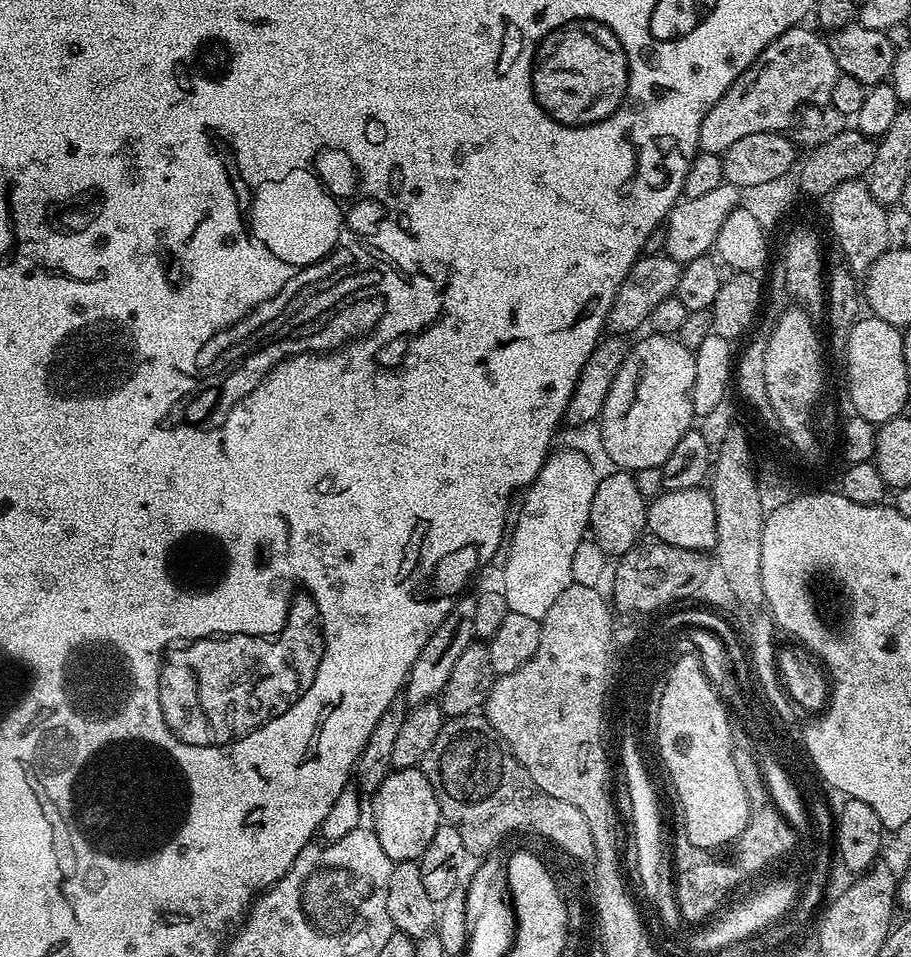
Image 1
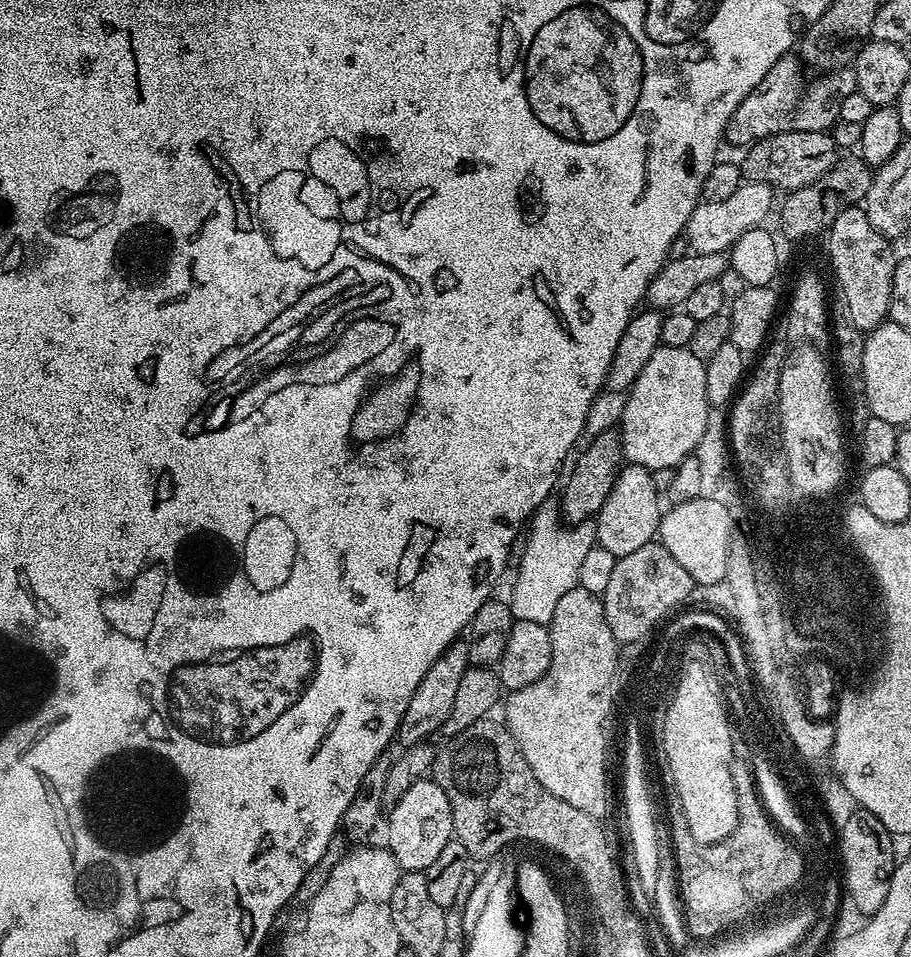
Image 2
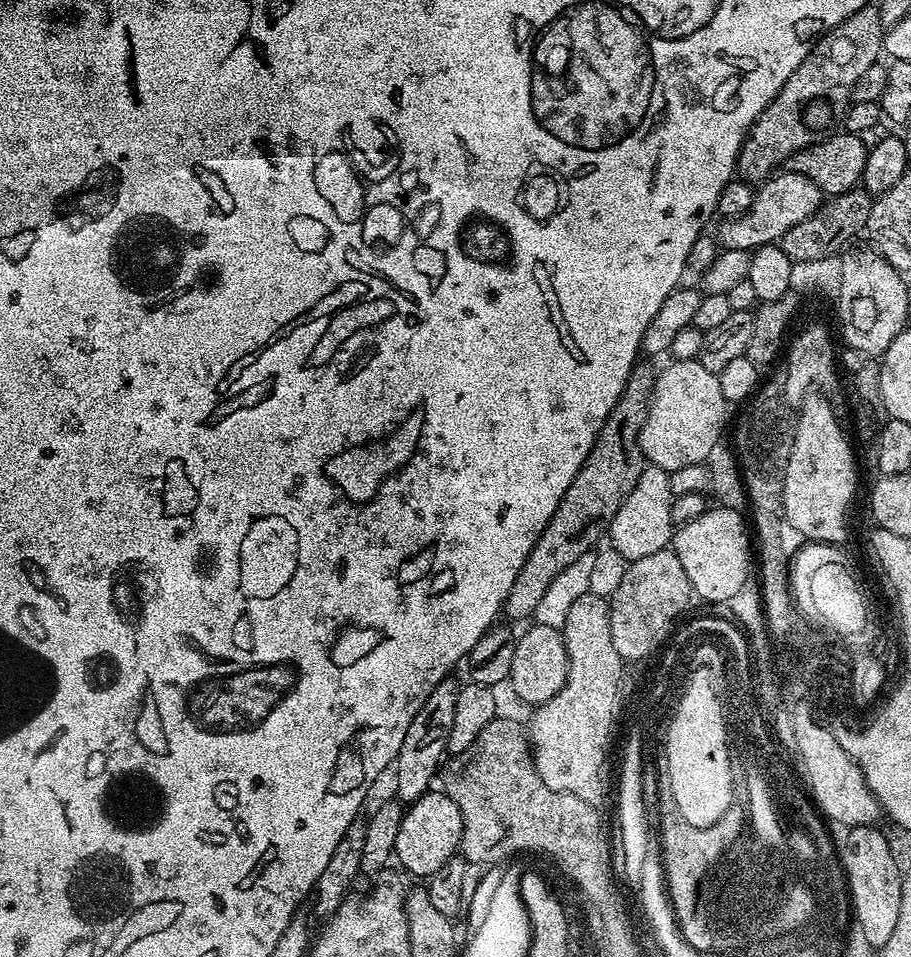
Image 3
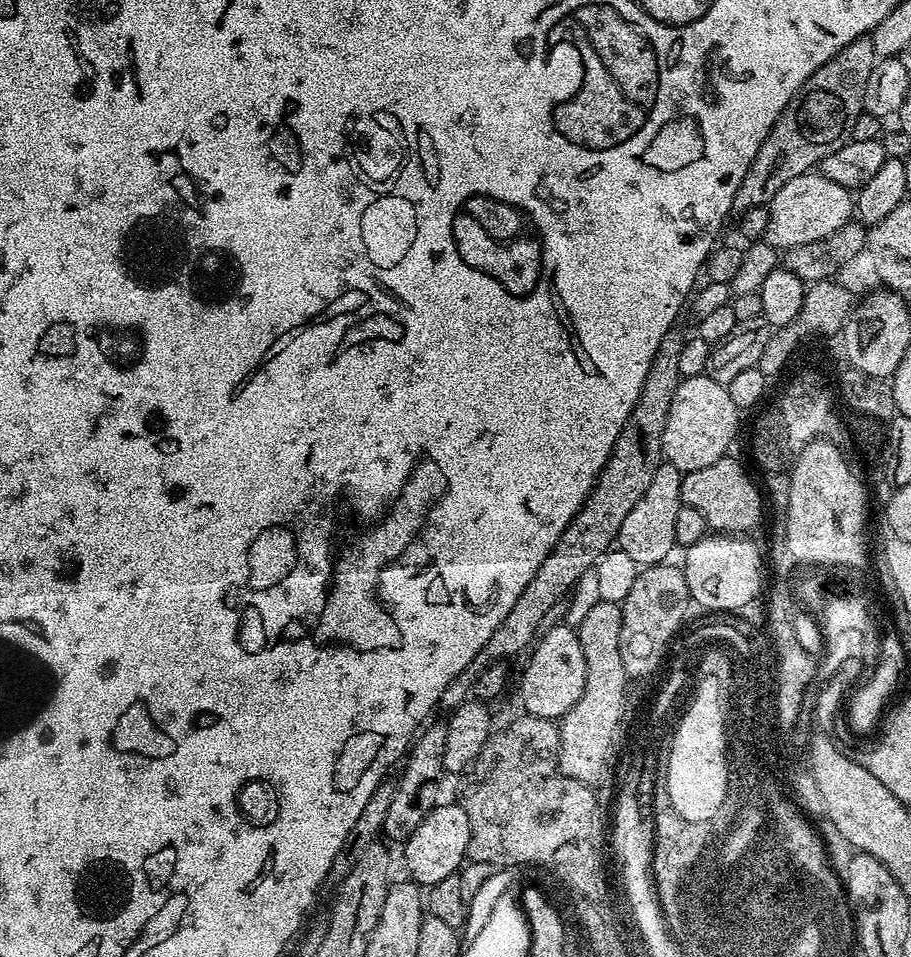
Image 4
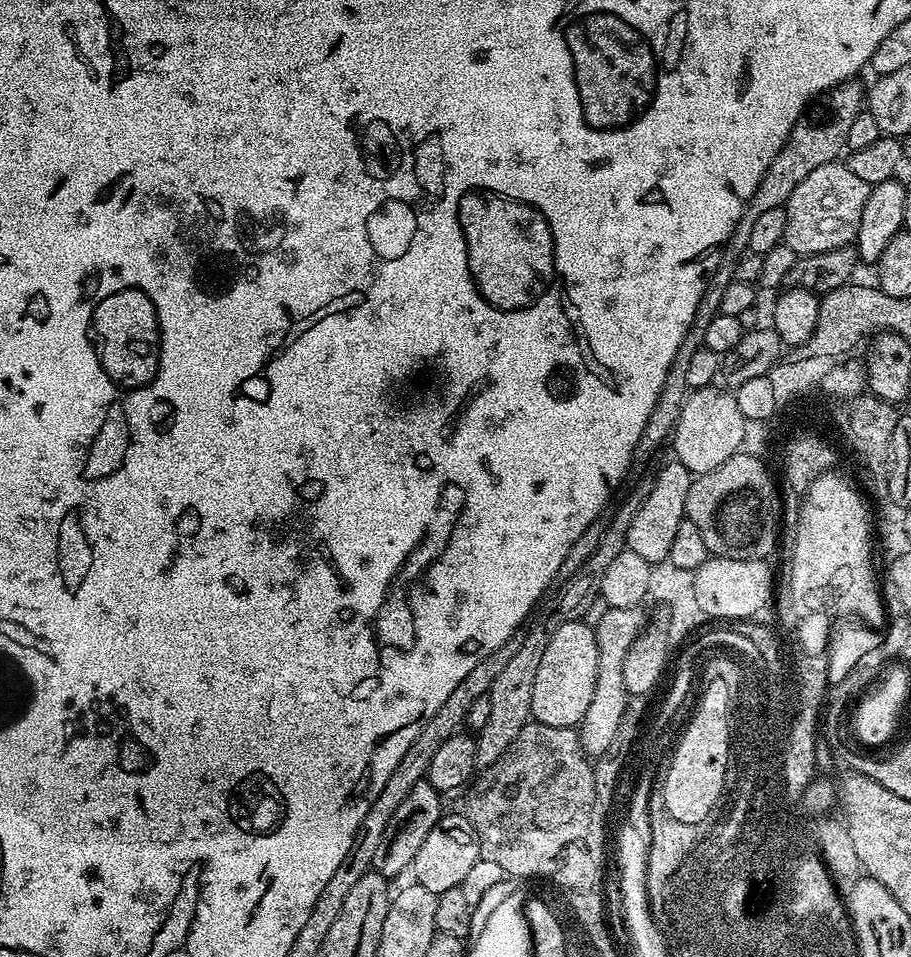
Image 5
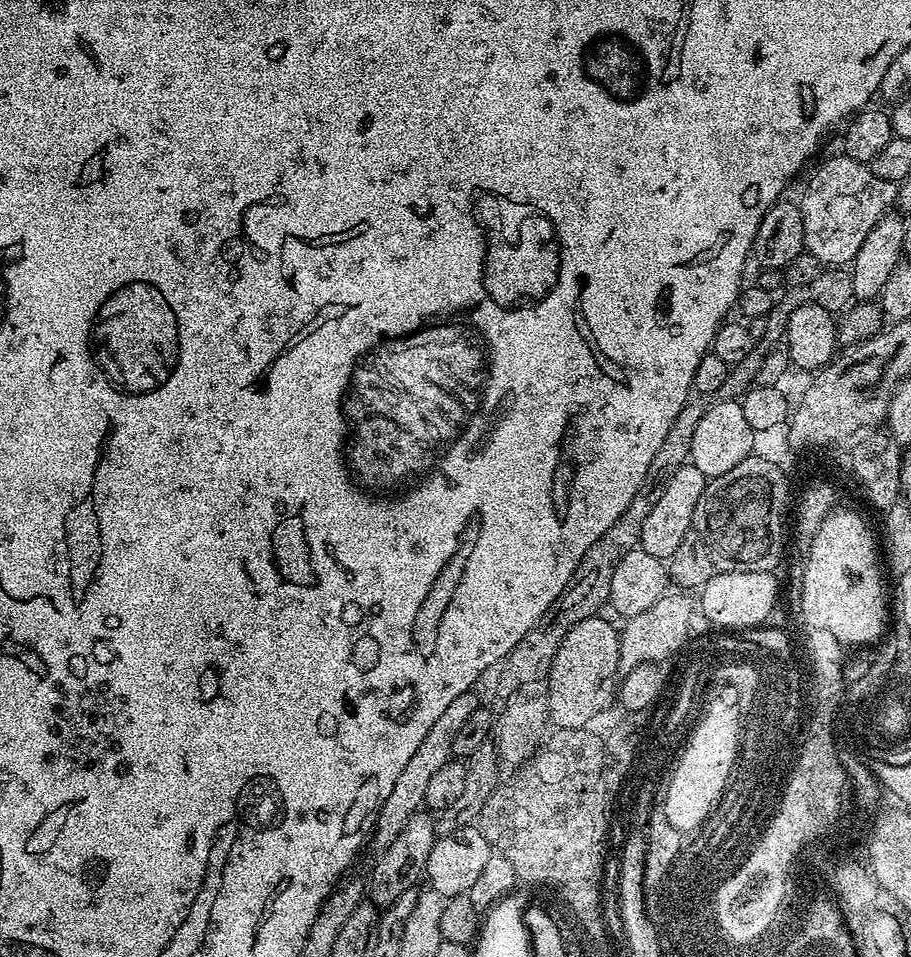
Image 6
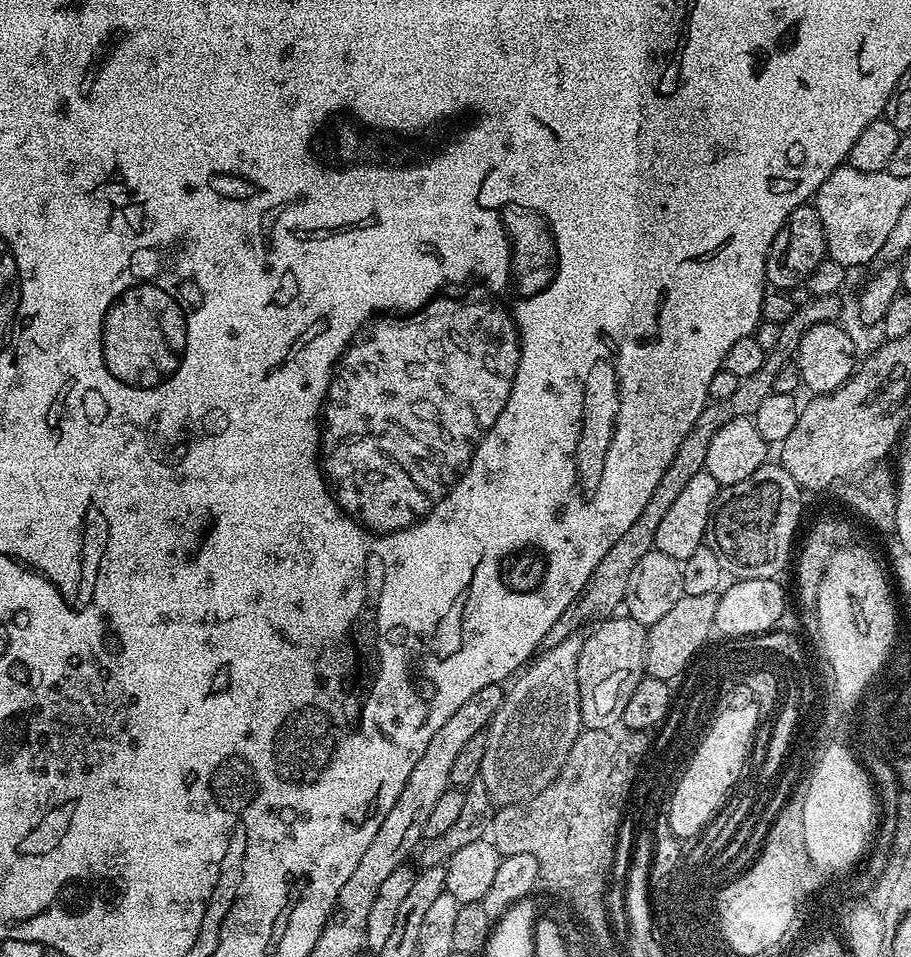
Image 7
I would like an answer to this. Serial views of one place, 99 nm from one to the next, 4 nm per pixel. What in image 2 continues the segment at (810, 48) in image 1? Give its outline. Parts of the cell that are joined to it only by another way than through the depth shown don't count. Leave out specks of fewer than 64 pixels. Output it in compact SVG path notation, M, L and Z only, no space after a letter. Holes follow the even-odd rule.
M795 55L783 56L766 74L760 85L740 103L728 123L727 143L749 146L776 132L828 132L840 119L840 107L856 91L856 74L851 67L837 68L834 74L824 74L812 84L812 92L804 92L804 72Z

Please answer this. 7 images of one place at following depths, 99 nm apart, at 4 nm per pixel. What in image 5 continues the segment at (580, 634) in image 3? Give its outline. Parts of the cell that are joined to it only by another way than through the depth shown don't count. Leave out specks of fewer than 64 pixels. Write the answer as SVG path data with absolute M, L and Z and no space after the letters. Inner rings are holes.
M608 608L595 626L598 642L598 678L594 686L594 698L590 700L590 710L586 710L584 720L578 726L580 745L584 747L589 757L597 758L602 751L602 738L616 738L615 730L606 728L606 712L614 712L614 700L620 700L620 666L626 662L626 650L640 636L642 625L638 622L638 611L635 608Z

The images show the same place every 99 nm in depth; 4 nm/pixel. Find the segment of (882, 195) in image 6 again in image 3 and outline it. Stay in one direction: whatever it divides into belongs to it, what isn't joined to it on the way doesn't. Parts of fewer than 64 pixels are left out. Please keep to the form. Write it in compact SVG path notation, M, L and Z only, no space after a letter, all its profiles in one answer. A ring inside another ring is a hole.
M780 170L759 185L752 197L750 210L746 214L723 221L720 228L721 245L751 253L753 250L776 244L794 226L806 222L822 205L820 188L806 176L791 170ZM785 171L785 172L784 172Z

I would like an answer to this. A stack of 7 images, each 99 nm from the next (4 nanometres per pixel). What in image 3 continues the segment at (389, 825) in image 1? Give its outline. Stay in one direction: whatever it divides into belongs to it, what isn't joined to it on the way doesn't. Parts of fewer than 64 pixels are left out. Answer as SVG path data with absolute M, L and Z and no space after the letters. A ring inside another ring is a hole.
M429 790L411 801L405 811L402 826L398 830L395 859L400 859L401 866L416 876L433 876L439 868L446 866L451 856L457 855L463 829L458 806L454 806L454 802L443 790Z

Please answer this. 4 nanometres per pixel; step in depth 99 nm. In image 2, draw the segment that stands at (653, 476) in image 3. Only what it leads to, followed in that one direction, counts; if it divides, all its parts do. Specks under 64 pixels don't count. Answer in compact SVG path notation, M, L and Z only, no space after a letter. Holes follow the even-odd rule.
M625 463L610 494L606 494L606 502L602 502L602 510L594 517L597 545L619 558L653 543L660 530L660 501L662 504L662 496L655 490L651 471L637 464Z

